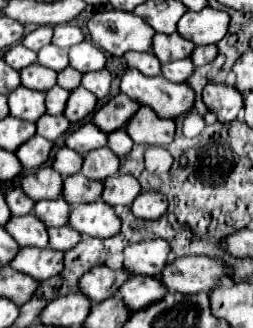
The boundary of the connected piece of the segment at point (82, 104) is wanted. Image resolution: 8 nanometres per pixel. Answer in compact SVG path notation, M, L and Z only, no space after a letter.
M79 86L79 88L71 90L69 104L65 106L63 114L65 114L65 118L69 122L79 122L79 120L83 120L85 116L89 116L95 110L95 104L97 104L97 98L89 90Z

